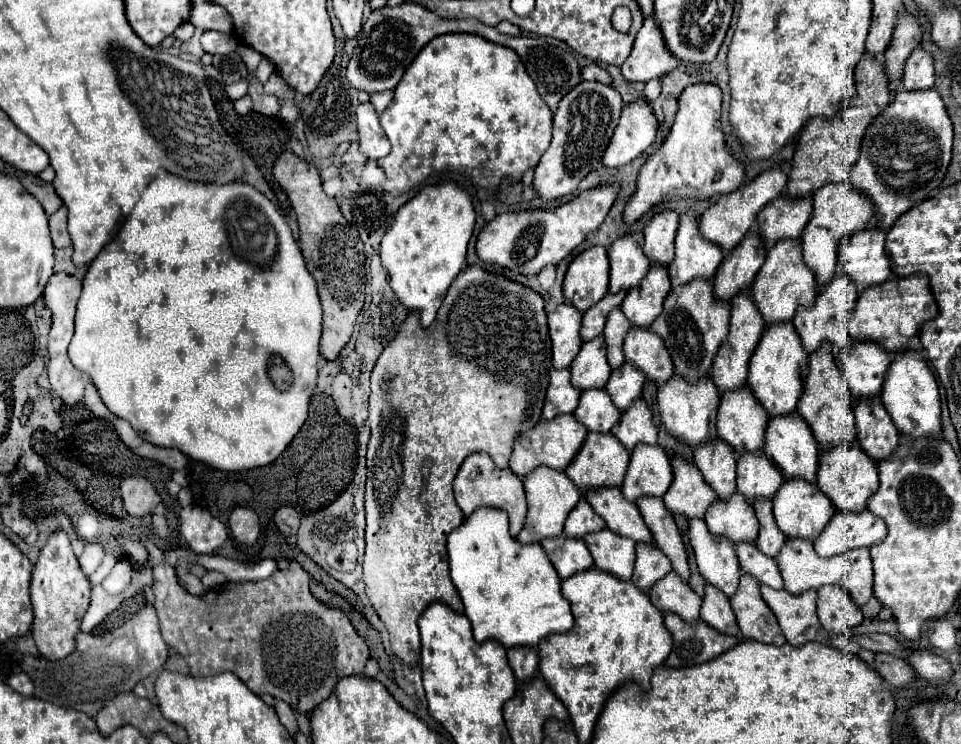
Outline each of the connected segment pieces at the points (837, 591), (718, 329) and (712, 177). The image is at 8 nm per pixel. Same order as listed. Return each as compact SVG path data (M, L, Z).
M819 588L819 622L829 636L839 636L853 630L863 622L861 610L853 604L851 596L841 588Z
M699 280L697 284L689 284L689 288L681 288L681 292L671 292L665 298L661 316L651 324L651 332L665 342L665 348L671 354L675 376L687 380L689 384L709 376L713 358L729 332L731 310L721 308L721 304L713 304L713 294L709 288L709 280Z
M691 84L679 96L679 110L661 148L643 164L637 190L623 210L623 222L633 224L653 206L677 198L713 200L737 190L743 182L743 164L725 148L721 130L721 90L715 84Z

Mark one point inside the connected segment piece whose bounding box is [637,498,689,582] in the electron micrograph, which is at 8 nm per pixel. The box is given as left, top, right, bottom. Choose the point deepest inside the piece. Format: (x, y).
(665, 533)

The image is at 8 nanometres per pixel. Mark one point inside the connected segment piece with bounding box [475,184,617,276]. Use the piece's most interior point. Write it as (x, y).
(525, 243)

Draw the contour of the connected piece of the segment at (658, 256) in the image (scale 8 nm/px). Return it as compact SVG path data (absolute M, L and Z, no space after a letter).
M673 210L655 214L651 218L651 222L647 224L647 228L643 232L643 236L645 236L643 252L651 264L669 266L673 262L673 256L675 256L673 242L675 242L677 224L679 224L679 216Z

